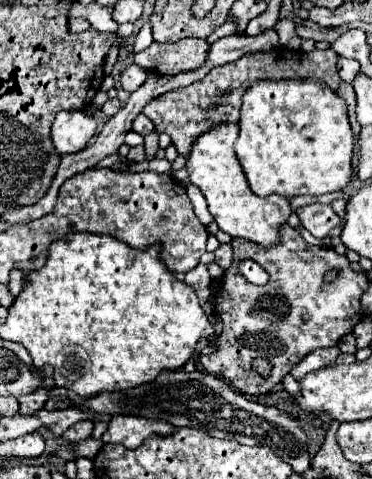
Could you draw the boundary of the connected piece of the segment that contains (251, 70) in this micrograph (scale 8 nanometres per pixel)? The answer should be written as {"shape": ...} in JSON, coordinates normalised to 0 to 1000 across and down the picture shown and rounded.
{"shape":[[[747,96],[737,104],[715,109],[677,109],[656,113],[645,125],[618,129],[608,138],[581,138],[565,146],[565,154],[548,159],[548,167],[522,171],[516,180],[457,188],[452,196],[435,196],[430,205],[414,205],[387,225],[387,238],[414,255],[419,276],[446,276],[462,288],[462,301],[473,305],[478,322],[505,330],[516,301],[538,280],[554,280],[570,263],[608,259],[608,255],[640,255],[645,251],[645,221],[651,221],[651,196],[694,167],[860,167],[876,180],[887,180],[898,192],[914,180],[914,159],[903,150],[898,129],[898,104],[780,104],[763,96]]]}

